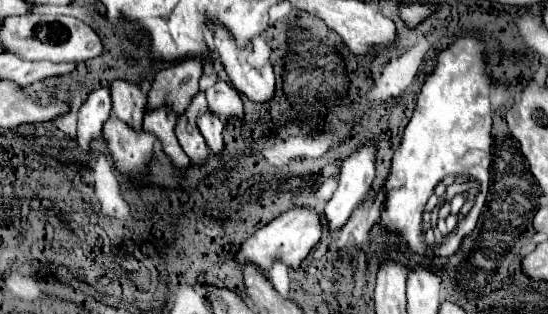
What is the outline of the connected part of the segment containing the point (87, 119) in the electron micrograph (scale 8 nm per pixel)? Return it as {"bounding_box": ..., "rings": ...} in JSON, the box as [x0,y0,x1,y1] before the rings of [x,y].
{"bounding_box":[77,88,111,154],"rings":[[[99,88],[89,94],[89,98],[79,108],[79,124],[77,124],[77,144],[83,152],[91,154],[91,144],[95,144],[103,134],[103,124],[111,114],[111,98],[109,88]]]}

